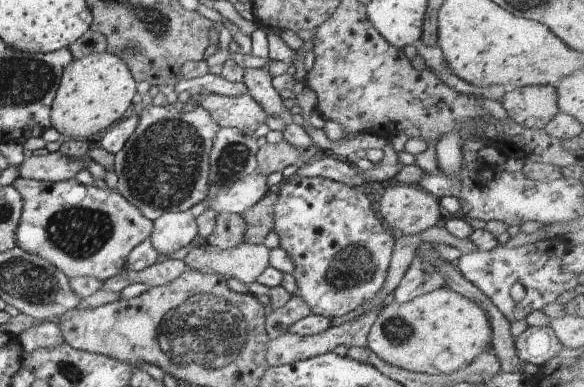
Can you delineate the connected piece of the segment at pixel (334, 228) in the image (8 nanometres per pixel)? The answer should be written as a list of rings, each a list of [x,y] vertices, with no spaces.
[[[294,177],[288,180],[281,188],[281,191],[279,192],[278,202],[276,202],[276,206],[274,206],[274,231],[276,232],[276,234],[278,234],[280,238],[279,246],[286,250],[288,254],[290,254],[290,258],[292,258],[292,262],[294,262],[294,266],[296,266],[296,268],[294,268],[293,276],[296,279],[296,286],[298,286],[298,290],[296,290],[295,295],[300,296],[300,298],[302,298],[302,300],[304,300],[304,302],[306,302],[306,304],[310,306],[310,310],[312,310],[312,313],[314,315],[326,316],[326,318],[330,319],[336,318],[336,316],[344,316],[344,314],[348,314],[348,312],[356,310],[356,308],[358,308],[358,306],[361,306],[364,302],[372,300],[372,298],[374,298],[374,296],[376,296],[376,294],[381,290],[382,286],[384,286],[386,276],[388,276],[388,266],[390,266],[390,258],[392,258],[392,248],[394,247],[395,238],[383,224],[383,221],[379,218],[379,213],[376,211],[376,209],[377,207],[373,198],[365,195],[363,190],[360,189],[360,187],[356,187],[355,185],[351,186],[349,184],[336,182],[333,180],[326,180],[326,178],[322,177]]]

